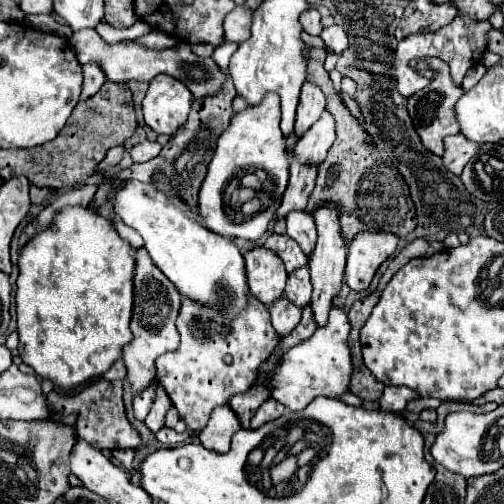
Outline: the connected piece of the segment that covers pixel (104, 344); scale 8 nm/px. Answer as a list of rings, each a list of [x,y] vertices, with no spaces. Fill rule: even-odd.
[[[65,206],[59,210],[43,232],[33,236],[19,252],[19,278],[17,278],[17,332],[19,332],[19,356],[23,364],[31,366],[41,378],[49,378],[57,388],[61,390],[73,390],[91,378],[97,378],[105,374],[111,364],[121,358],[121,350],[125,344],[131,342],[131,330],[129,330],[129,320],[131,320],[131,306],[133,306],[133,270],[135,270],[135,254],[131,252],[131,246],[117,234],[115,226],[111,220],[95,214],[89,208],[81,206]]]

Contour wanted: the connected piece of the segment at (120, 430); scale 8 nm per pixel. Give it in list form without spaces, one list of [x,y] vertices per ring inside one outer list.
[[[103,378],[95,380],[93,384],[89,384],[87,388],[83,388],[77,394],[59,394],[59,392],[51,392],[47,396],[49,406],[55,412],[61,414],[77,414],[77,434],[87,440],[91,446],[95,446],[97,450],[115,450],[115,448],[137,448],[139,446],[139,434],[131,428],[127,416],[125,416],[125,408],[123,408],[123,384],[121,382],[107,382]]]

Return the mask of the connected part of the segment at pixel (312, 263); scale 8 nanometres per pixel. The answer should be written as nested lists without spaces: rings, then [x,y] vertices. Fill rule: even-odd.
[[[319,208],[315,212],[315,224],[319,232],[317,246],[313,254],[309,256],[309,270],[311,270],[311,282],[313,282],[313,296],[311,296],[311,310],[317,326],[327,324],[327,316],[333,304],[333,298],[341,292],[343,286],[343,270],[345,270],[345,256],[347,256],[347,242],[343,242],[343,236],[339,232],[339,216],[337,210],[333,208]]]

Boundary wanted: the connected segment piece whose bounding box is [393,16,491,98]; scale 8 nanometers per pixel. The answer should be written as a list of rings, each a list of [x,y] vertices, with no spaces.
[[[459,16],[451,24],[443,26],[437,32],[411,34],[405,40],[401,40],[397,44],[397,48],[395,48],[395,60],[393,60],[393,80],[395,80],[397,92],[403,98],[409,98],[409,96],[413,96],[417,90],[421,90],[427,84],[427,80],[421,78],[415,68],[411,68],[411,62],[415,58],[431,58],[431,56],[437,56],[437,58],[445,60],[451,66],[451,78],[455,80],[455,84],[461,84],[465,72],[471,66],[475,66],[481,60],[483,52],[487,50],[487,46],[485,46],[485,34],[489,30],[491,30],[491,24],[489,22],[473,22],[467,16],[463,16],[463,18]]]

